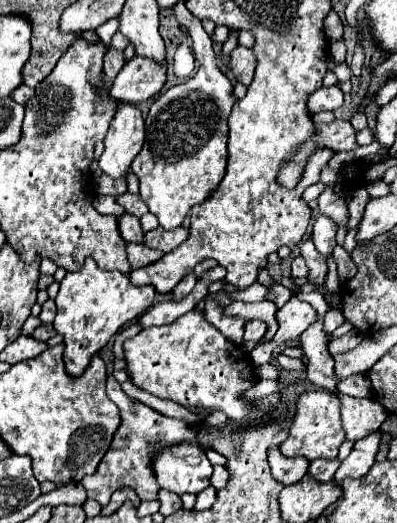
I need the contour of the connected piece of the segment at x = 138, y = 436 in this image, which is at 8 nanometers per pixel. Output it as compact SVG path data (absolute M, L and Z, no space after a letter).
M113 377L107 379L107 395L109 395L109 399L115 401L115 405L121 411L121 425L115 431L111 447L105 453L103 461L99 463L97 473L89 475L81 481L83 487L87 489L87 497L99 501L101 505L107 505L111 499L111 493L115 489L133 487L137 491L137 495L141 497L141 501L153 501L153 499L157 499L159 485L157 485L153 469L151 469L151 457L157 451L161 451L163 447L171 447L171 445L183 443L183 441L195 441L197 435L185 421L165 417L165 415L153 411L151 407L127 397L121 391L121 385Z

